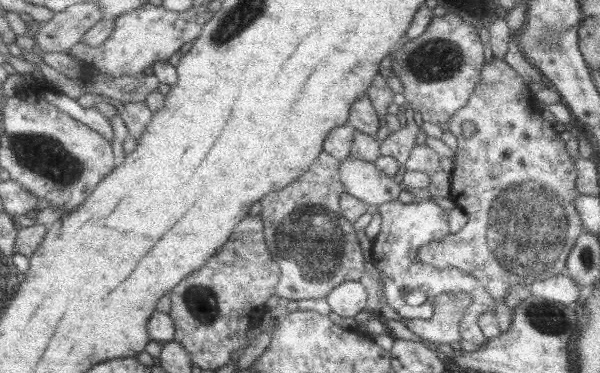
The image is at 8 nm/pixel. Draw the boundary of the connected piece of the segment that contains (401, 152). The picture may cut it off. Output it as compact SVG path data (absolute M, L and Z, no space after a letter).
M408 116L407 126L393 126L386 140L380 142L381 155L393 157L401 166L404 166L408 161L410 151L416 144L419 129L412 116Z

